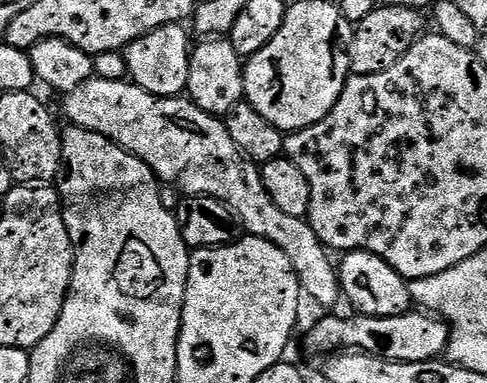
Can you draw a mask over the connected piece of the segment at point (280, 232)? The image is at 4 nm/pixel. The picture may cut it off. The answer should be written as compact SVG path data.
M92 77L76 91L66 92L62 99L63 111L67 114L67 121L70 124L84 127L86 131L101 133L101 137L118 143L124 151L149 165L149 169L155 173L160 184L172 183L173 186L180 187L184 191L182 194L187 197L208 195L221 201L234 213L247 235L255 235L258 239L277 245L277 249L281 249L281 253L285 253L285 257L291 259L293 269L299 274L299 286L303 288L308 300L312 299L313 302L327 307L323 309L338 308L335 306L338 305L339 299L341 303L339 273L333 259L331 263L332 256L328 248L324 247L307 219L289 217L289 213L284 213L281 209L277 209L277 205L273 205L273 197L265 193L262 170L252 163L241 149L237 149L233 137L229 137L229 129L222 118L205 113L197 104L191 102L190 98L162 99L123 79Z

